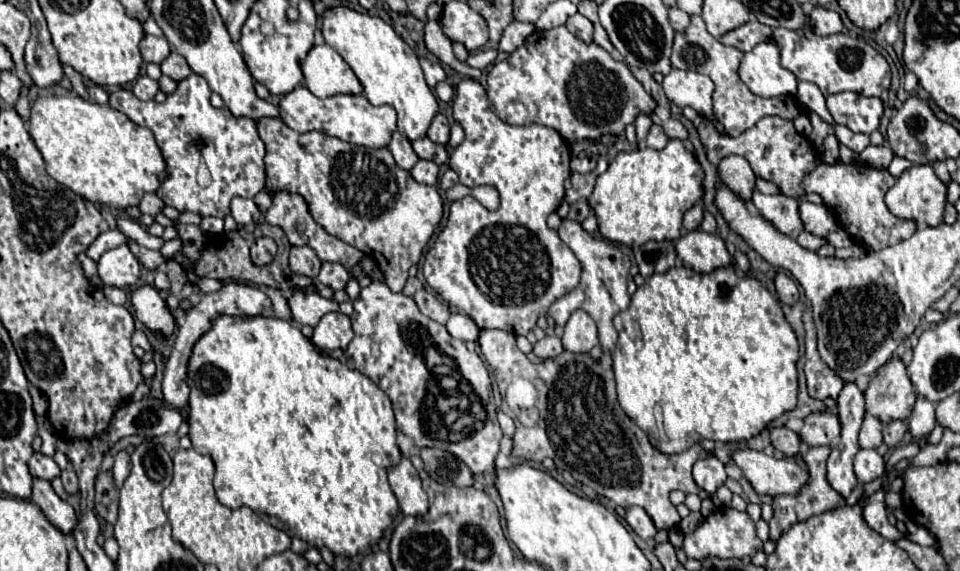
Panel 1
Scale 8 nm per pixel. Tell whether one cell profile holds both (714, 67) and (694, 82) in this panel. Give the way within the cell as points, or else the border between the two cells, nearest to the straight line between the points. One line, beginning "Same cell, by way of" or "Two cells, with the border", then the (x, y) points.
Two cells, with the border (672, 68), (685, 68), (689, 71), (708, 75), (711, 78), (711, 81), (715, 84), (712, 96), (713, 115), (723, 126), (724, 133)

